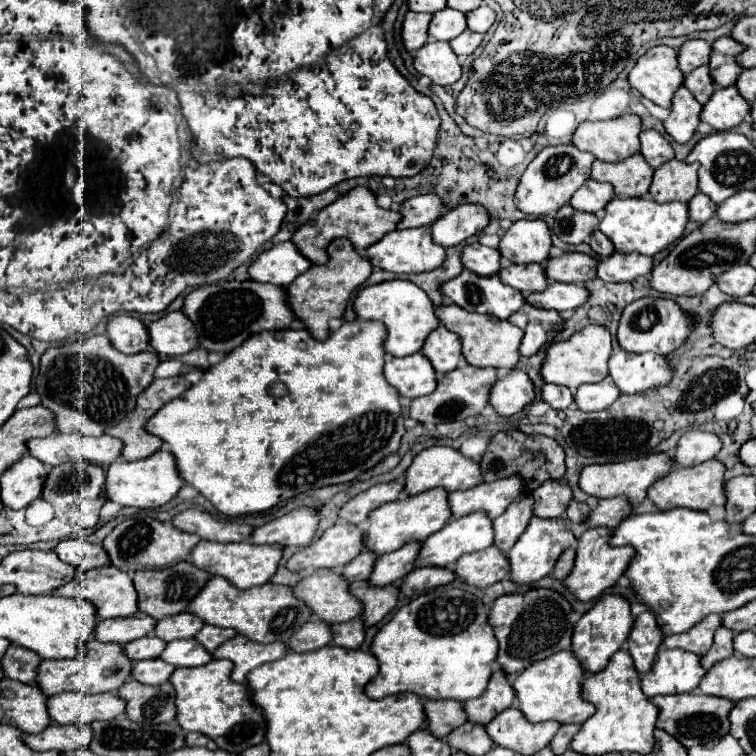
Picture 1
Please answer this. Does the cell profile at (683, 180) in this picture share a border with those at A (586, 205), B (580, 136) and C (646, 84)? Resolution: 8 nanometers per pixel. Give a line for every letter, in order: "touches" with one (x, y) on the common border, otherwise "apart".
A: apart
B: apart
C: apart

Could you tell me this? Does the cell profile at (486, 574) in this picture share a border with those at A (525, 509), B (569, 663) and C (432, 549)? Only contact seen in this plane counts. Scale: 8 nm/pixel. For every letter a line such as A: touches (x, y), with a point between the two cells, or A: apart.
A: touches (499, 548)
B: apart
C: touches (471, 552)

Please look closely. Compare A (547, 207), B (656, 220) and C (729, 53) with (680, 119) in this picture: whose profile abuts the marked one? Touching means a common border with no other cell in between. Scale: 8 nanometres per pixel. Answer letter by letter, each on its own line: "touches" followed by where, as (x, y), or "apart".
A: apart
B: apart
C: apart

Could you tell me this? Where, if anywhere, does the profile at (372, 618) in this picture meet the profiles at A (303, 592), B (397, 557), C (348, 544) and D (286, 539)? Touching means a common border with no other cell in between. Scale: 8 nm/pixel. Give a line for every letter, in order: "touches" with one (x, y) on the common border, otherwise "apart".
A: touches (357, 599)
B: touches (382, 585)
C: apart
D: apart

